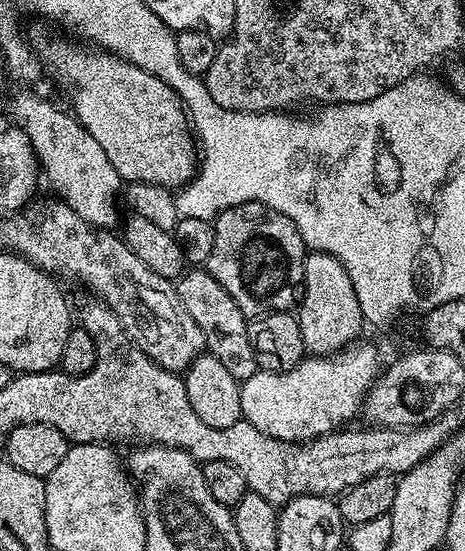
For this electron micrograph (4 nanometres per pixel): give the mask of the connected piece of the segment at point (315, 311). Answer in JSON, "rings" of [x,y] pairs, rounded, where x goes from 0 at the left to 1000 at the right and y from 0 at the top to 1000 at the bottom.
{"rings":[[[660,457],[637,574],[660,642],[705,648],[772,617],[776,604],[770,603],[783,595],[774,543],[766,543],[766,521],[757,521],[748,492],[740,492],[735,479],[712,459]]]}

